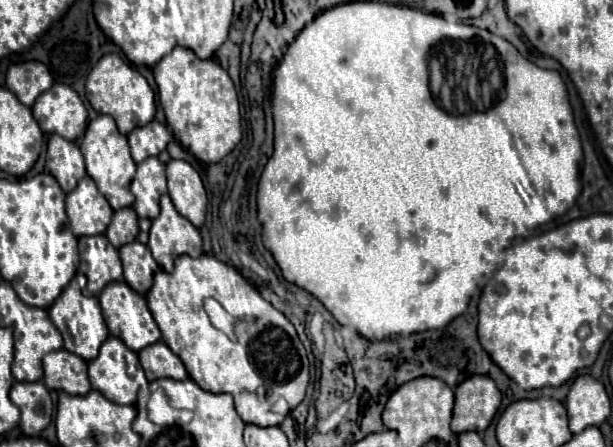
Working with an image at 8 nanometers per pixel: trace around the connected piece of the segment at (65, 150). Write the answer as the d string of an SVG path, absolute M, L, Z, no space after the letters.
M52 134L48 138L48 150L46 150L46 170L58 180L64 192L70 192L76 188L78 180L86 176L84 158L80 154L80 148L64 140L58 134Z

